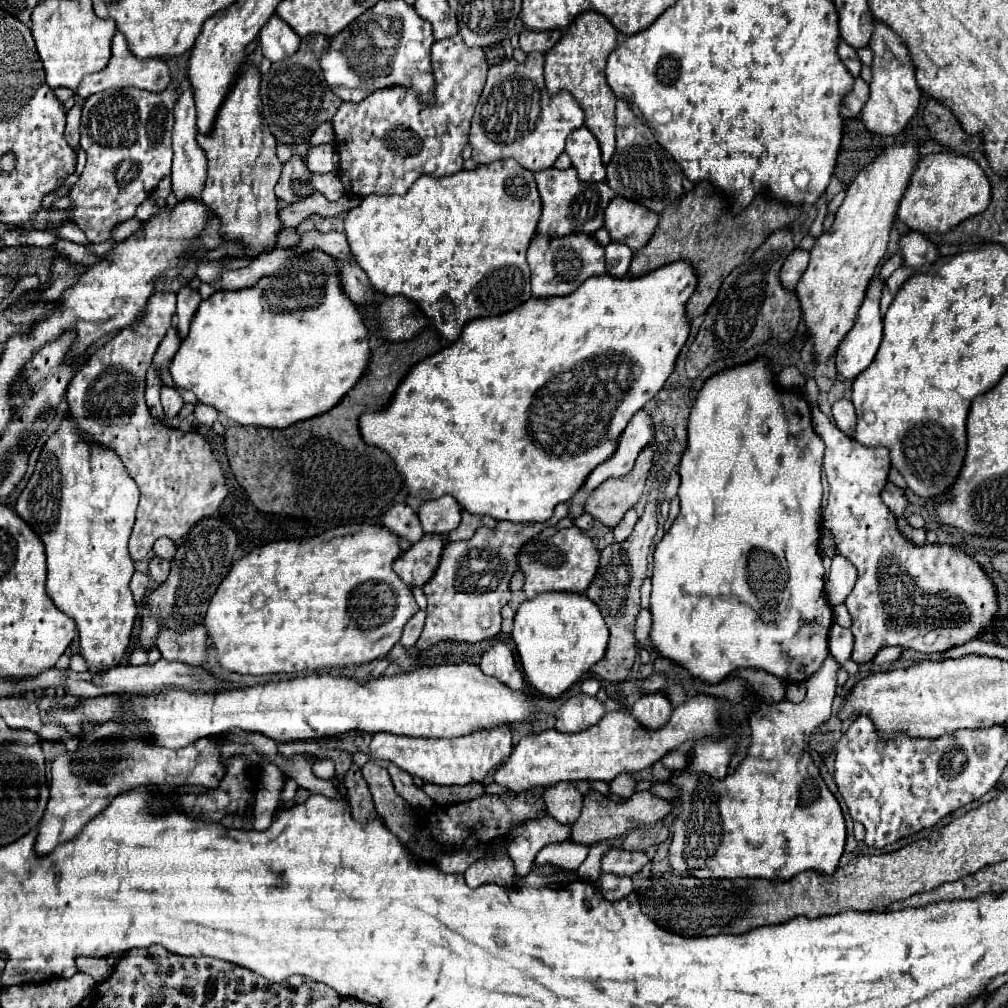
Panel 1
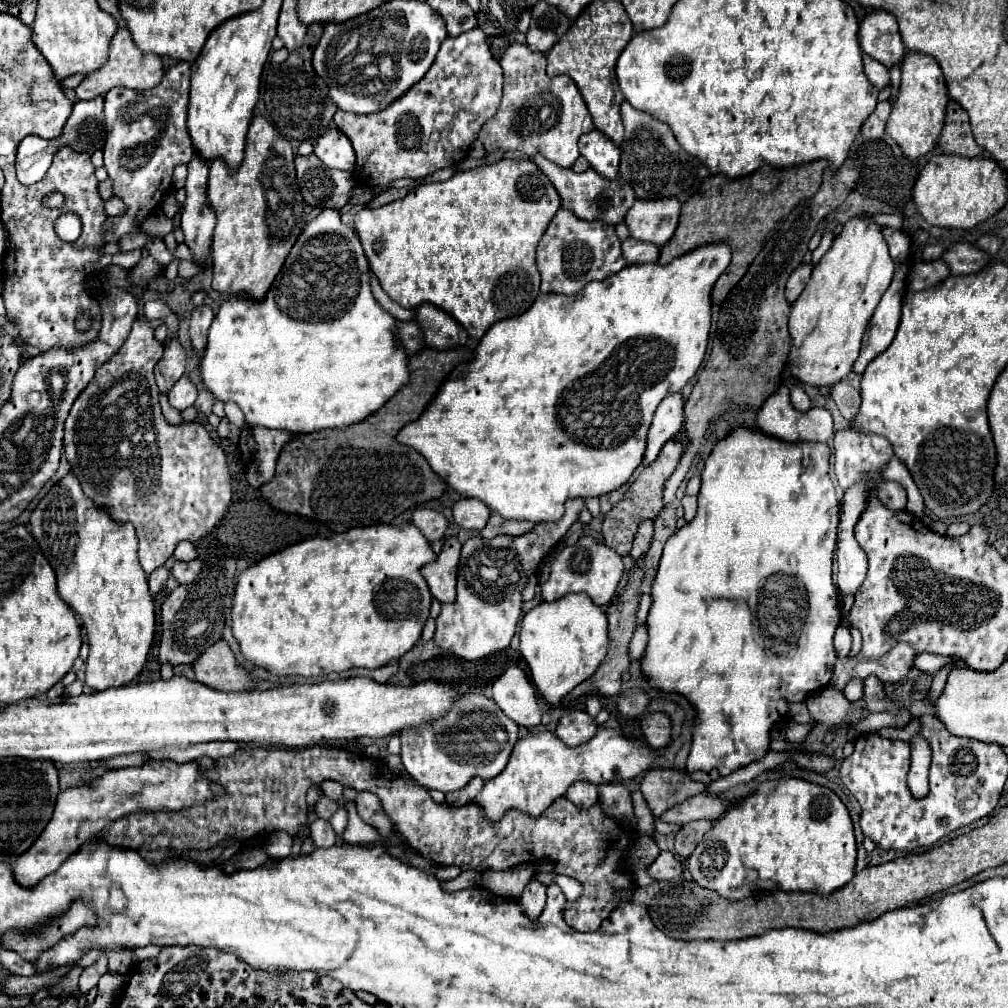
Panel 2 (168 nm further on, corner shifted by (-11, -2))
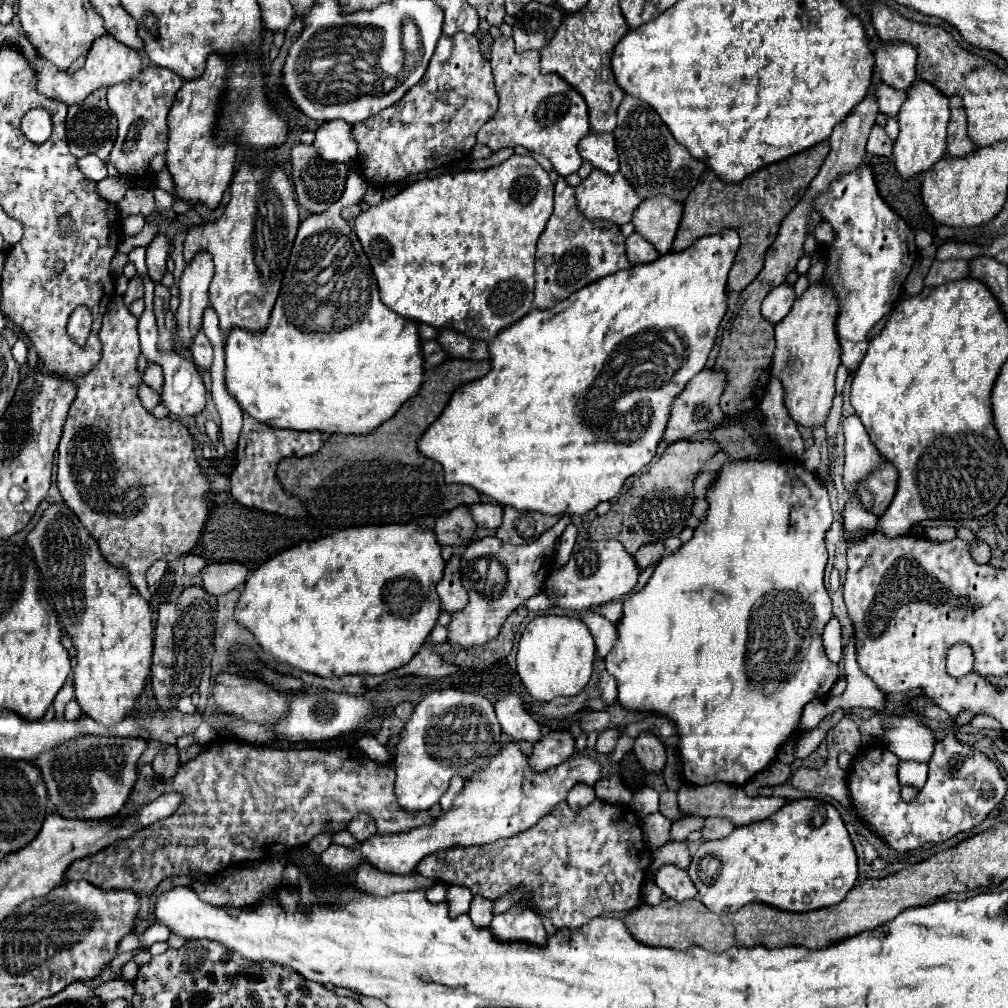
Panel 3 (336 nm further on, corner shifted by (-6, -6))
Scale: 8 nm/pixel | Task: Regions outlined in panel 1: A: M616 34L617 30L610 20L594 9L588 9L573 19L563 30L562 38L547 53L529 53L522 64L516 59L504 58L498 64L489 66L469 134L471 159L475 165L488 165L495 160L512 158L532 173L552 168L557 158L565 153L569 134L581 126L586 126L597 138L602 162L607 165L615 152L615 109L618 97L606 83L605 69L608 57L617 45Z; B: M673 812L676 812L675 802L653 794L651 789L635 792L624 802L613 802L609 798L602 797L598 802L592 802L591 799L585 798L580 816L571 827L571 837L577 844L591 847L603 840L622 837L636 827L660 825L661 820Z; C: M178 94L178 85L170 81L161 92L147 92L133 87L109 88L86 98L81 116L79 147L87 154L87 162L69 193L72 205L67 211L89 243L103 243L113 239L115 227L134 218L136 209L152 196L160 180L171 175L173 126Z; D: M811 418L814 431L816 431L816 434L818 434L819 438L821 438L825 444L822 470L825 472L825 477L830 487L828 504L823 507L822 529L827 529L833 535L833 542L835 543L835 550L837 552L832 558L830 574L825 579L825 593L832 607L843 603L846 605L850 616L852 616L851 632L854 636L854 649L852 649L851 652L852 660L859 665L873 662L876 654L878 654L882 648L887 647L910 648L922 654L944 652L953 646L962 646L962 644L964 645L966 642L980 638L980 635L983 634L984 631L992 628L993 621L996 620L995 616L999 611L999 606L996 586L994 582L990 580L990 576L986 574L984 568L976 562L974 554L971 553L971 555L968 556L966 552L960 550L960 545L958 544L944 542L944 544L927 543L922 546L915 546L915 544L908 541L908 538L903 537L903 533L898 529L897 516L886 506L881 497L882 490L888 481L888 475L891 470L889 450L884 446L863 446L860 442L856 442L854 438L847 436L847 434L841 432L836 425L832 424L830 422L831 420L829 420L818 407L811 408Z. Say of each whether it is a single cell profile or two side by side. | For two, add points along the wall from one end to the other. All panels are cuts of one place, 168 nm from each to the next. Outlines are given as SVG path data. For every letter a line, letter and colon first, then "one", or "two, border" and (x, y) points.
A: two, border (543, 54), (545, 89), (552, 95), (566, 90), (581, 107), (585, 125)
B: one
C: one
D: two, border (837, 553), (842, 554), (856, 569), (855, 584), (843, 602)

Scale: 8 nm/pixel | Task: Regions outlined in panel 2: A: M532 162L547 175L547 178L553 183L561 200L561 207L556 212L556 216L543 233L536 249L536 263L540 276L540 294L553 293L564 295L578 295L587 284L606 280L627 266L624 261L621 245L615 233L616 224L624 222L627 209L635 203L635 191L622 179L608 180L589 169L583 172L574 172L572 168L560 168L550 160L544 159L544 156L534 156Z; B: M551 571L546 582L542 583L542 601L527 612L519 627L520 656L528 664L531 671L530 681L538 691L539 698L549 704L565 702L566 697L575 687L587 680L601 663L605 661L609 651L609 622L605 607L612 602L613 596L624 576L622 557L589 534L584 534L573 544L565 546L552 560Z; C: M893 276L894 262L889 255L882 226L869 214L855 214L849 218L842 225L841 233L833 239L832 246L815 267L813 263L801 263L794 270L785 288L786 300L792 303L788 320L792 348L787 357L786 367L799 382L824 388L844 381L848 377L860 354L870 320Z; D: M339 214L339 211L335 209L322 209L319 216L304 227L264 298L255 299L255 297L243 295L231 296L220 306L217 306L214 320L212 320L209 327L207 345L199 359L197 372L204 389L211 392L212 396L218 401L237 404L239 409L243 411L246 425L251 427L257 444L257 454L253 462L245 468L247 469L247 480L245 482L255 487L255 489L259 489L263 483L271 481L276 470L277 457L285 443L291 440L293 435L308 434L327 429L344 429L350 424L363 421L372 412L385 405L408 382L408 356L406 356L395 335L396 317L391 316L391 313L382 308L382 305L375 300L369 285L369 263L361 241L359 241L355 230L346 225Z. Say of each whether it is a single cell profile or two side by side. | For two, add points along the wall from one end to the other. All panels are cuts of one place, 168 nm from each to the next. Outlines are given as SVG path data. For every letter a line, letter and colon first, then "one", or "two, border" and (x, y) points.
A: two, border (561, 207), (565, 207), (580, 219), (613, 225)
B: two, border (542, 601), (554, 600), (569, 592), (584, 592), (599, 606), (604, 608)
C: two, border (813, 267), (800, 294), (791, 302)
D: two, border (251, 427), (262, 425), (268, 428), (285, 429), (294, 434)

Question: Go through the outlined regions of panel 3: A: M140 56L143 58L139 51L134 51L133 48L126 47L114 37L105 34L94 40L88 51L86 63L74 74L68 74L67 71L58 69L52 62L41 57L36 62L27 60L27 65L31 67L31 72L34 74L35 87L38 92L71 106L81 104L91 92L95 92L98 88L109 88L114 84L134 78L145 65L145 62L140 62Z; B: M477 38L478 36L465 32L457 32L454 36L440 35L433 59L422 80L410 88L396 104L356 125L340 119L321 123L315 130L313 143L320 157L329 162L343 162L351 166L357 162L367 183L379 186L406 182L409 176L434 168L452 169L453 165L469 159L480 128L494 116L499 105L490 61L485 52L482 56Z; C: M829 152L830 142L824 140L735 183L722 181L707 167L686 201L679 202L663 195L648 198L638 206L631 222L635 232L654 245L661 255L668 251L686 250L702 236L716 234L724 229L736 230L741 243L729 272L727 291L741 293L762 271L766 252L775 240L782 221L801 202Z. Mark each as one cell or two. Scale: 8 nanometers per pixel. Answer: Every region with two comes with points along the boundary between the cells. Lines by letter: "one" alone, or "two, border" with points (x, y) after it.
A: one
B: two, border (353, 125), (351, 133), (357, 146), (356, 161)
C: two, border (683, 202), (682, 214), (671, 250)

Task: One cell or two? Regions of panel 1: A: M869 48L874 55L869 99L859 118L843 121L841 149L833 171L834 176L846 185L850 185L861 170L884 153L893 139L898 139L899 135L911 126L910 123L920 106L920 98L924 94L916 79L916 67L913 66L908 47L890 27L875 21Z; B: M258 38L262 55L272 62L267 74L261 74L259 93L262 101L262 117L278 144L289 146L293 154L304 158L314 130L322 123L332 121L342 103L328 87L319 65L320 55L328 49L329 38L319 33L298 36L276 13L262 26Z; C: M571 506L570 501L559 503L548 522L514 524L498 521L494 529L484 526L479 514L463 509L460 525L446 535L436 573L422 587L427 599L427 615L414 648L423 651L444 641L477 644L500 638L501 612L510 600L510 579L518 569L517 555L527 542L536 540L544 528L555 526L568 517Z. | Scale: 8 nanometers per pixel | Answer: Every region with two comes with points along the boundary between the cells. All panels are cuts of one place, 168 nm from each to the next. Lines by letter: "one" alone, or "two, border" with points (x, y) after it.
A: two, border (860, 118), (865, 127), (872, 133), (889, 136), (892, 139)
B: two, border (301, 37), (299, 46), (290, 56), (283, 57), (272, 63)
C: two, border (483, 526), (467, 539), (446, 541)

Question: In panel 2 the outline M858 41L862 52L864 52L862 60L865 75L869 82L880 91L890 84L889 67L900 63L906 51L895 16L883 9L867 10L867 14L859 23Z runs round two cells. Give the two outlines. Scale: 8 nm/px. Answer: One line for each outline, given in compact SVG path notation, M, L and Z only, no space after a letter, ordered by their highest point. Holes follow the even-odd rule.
M883 9L867 10L859 23L858 41L864 54L887 67L900 63L906 51L895 16Z
M863 53L863 67L864 72L867 78L869 79L869 82L875 86L875 88L878 88L878 90L882 90L885 86L887 87L889 83L889 67L887 67L884 64L881 64L881 62L878 62L874 58L871 58L871 56Z

